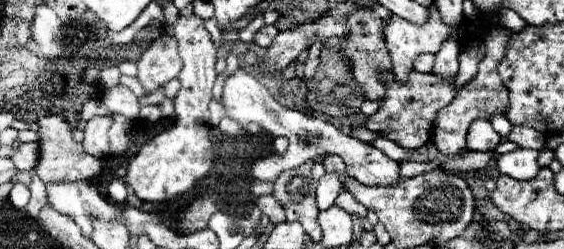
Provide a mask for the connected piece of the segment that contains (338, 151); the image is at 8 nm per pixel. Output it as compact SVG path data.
M237 69L233 75L229 75L225 79L221 103L227 111L227 115L235 117L241 125L255 121L267 133L285 135L289 139L289 147L287 147L285 155L271 155L271 157L265 157L253 165L251 175L257 181L275 181L279 177L279 173L283 173L287 169L295 169L295 167L299 167L299 165L303 165L303 163L307 163L319 155L339 155L347 165L347 173L363 185L387 187L387 185L399 183L399 163L397 161L390 159L371 144L347 135L339 127L335 127L335 125L331 125L319 117L309 117L303 111L279 105L273 99L273 95L269 93L269 89L255 75L247 73L245 69Z

